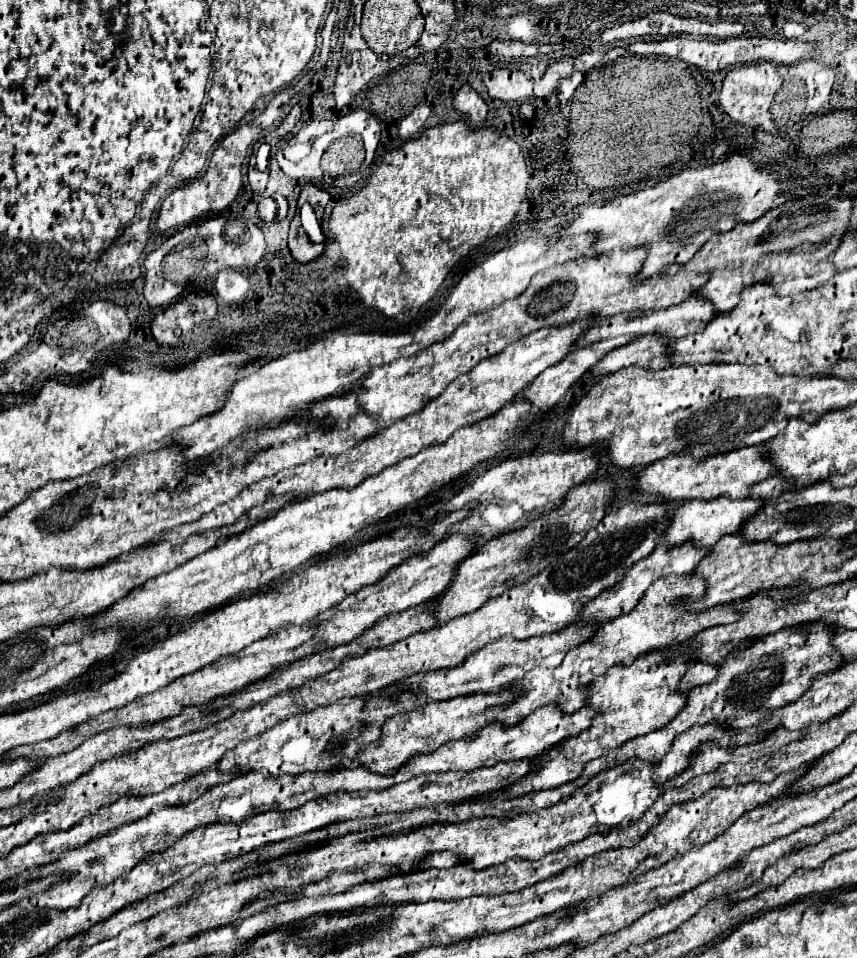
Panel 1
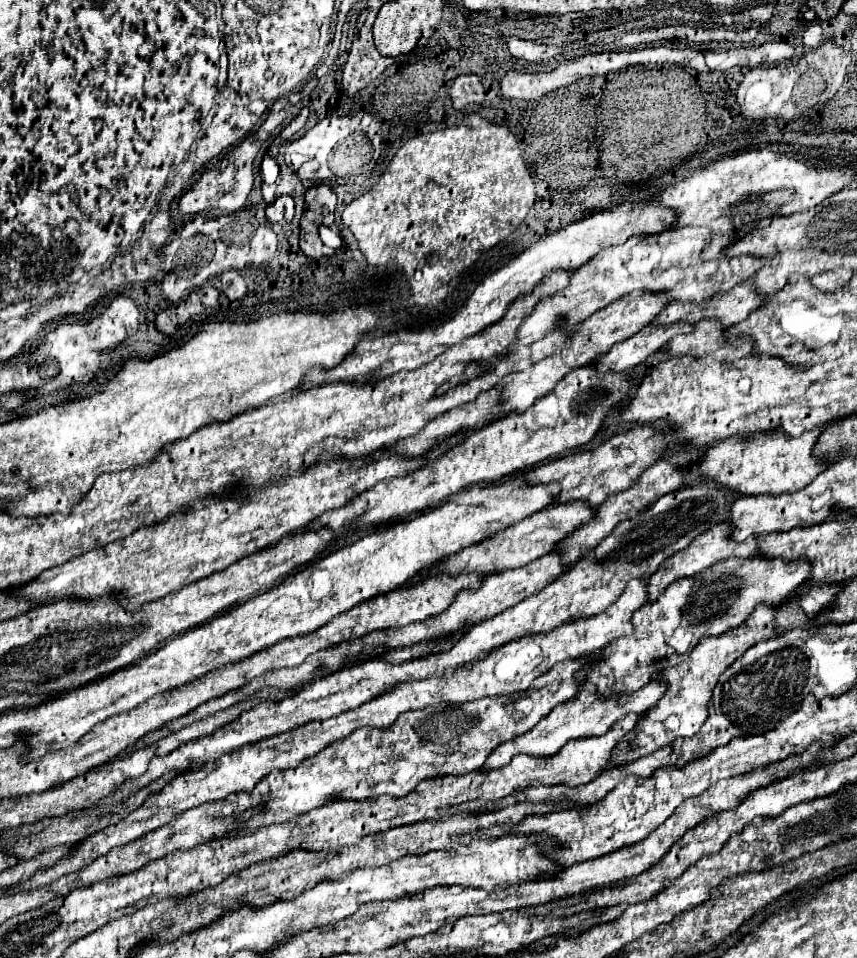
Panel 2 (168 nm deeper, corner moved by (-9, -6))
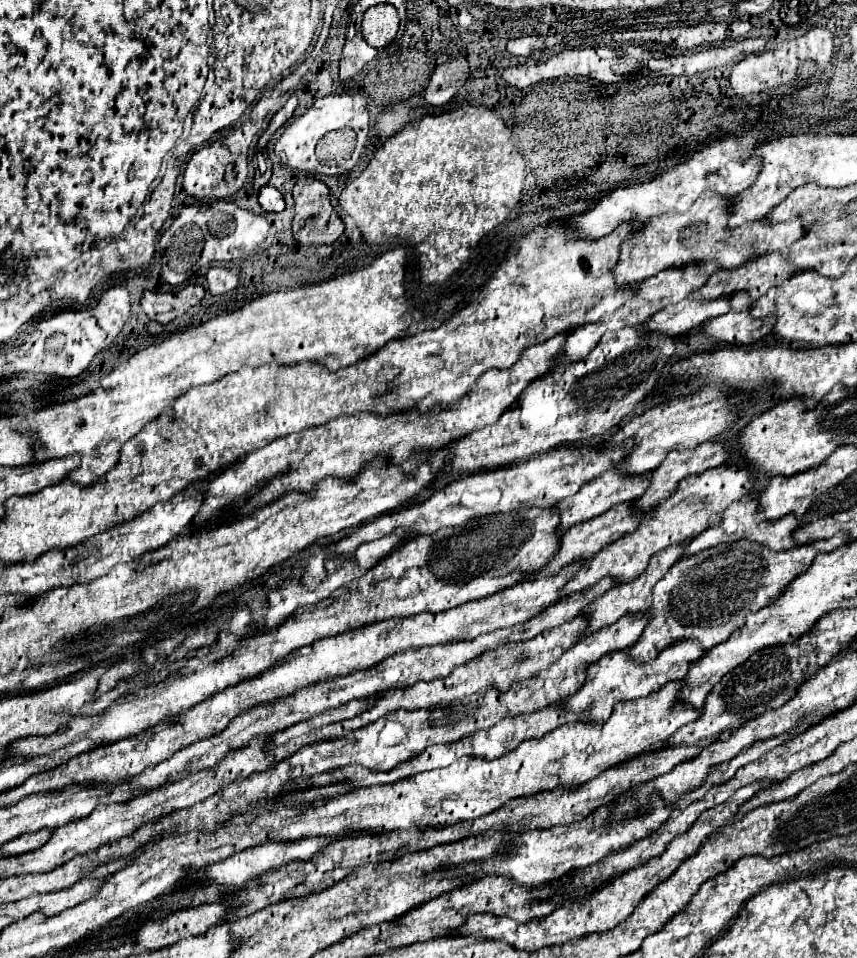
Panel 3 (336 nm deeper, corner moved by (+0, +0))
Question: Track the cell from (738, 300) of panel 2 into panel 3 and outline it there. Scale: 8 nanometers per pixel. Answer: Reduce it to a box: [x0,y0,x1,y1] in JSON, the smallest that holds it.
[728,253,800,301]

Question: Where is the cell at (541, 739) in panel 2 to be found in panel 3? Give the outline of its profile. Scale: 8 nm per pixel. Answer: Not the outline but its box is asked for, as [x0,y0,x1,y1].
[566,639,706,721]

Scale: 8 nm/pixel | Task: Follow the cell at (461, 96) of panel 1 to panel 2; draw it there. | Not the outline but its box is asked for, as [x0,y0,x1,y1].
[449,75,485,109]

